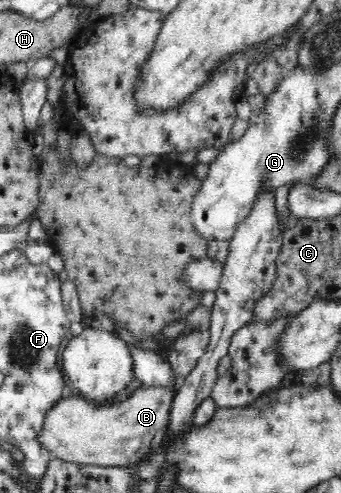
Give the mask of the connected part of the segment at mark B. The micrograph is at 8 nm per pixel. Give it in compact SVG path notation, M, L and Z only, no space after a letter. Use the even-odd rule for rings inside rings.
M178 383L162 385L142 384L134 389L124 401L116 401L106 407L98 407L86 398L74 392L68 392L50 409L46 415L46 423L42 429L40 440L50 450L52 458L60 458L75 464L100 465L102 467L125 467L136 469L142 465L150 451L154 450L157 440L161 439L167 425L170 423L170 409L179 389Z

